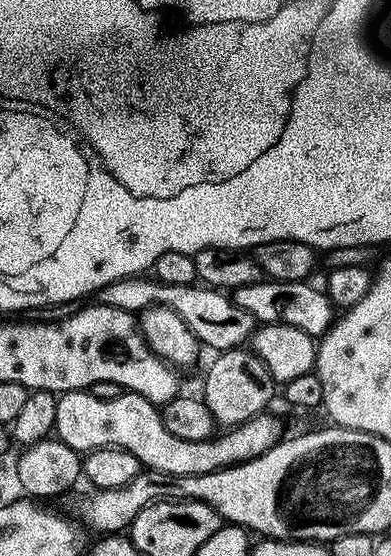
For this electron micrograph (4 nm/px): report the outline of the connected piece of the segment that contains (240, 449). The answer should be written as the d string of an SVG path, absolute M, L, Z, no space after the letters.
M88 390L64 392L58 396L54 432L57 439L85 454L94 448L123 448L142 464L143 469L163 472L169 476L195 476L208 474L232 464L243 464L267 452L283 439L282 424L271 414L259 414L242 424L235 424L221 436L209 440L176 438L164 426L162 413L152 403L136 392L123 391L121 396L105 400L96 398Z

